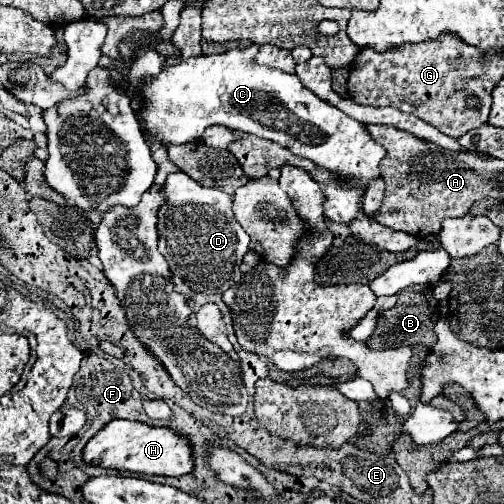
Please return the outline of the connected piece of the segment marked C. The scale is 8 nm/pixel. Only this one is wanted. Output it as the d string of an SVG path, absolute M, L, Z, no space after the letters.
M253 44L245 50L229 50L217 56L197 56L163 70L155 78L147 78L143 86L143 104L141 104L141 116L145 128L151 132L155 142L163 142L163 144L187 144L191 140L199 140L205 128L211 124L223 124L277 142L279 146L289 148L295 156L307 158L317 166L325 168L327 172L333 172L335 176L343 178L343 182L339 184L337 182L321 184L325 196L323 210L325 210L325 218L333 222L339 224L353 222L363 212L363 198L369 184L381 176L379 162L385 156L385 148L371 138L367 124L347 116L337 106L323 102L317 94L307 90L295 74L291 76L277 68L255 64L253 58L257 52L257 46Z

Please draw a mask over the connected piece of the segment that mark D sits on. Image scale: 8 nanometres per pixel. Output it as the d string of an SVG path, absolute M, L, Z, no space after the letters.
M177 170L163 184L165 204L159 208L159 252L167 258L171 274L183 278L193 290L239 282L241 258L249 250L249 236L239 226L231 210L231 196L205 188L189 174Z

